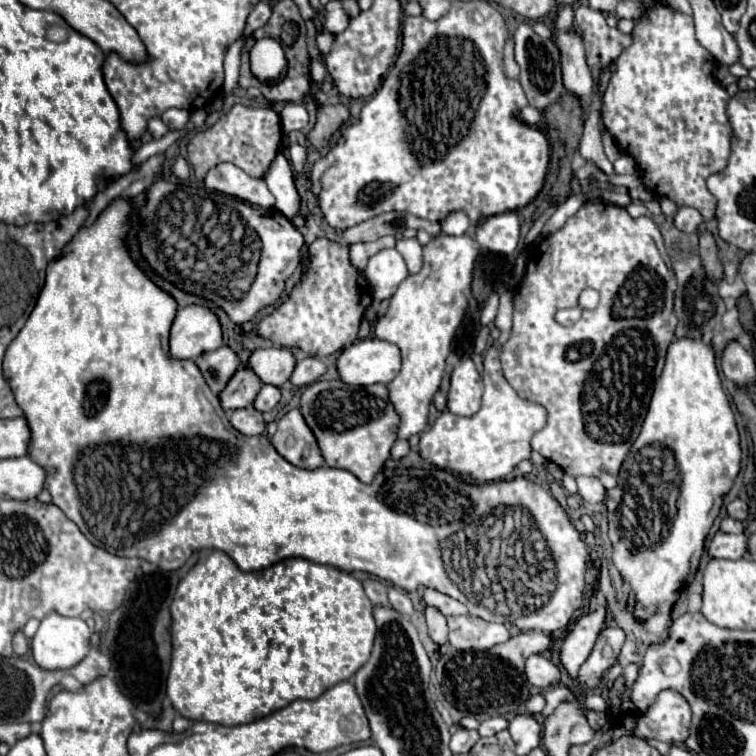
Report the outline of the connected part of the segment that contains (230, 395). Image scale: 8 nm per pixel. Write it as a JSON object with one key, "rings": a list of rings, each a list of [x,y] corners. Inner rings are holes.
{"rings":[[[239,368],[235,376],[229,380],[227,388],[219,394],[223,410],[237,410],[247,408],[253,404],[257,392],[261,390],[261,380],[251,368]]]}

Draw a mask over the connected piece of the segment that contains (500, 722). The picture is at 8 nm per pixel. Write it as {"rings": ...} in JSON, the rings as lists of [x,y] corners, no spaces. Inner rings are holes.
{"rings":[[[489,718],[485,722],[481,722],[479,726],[479,734],[481,736],[495,736],[497,732],[505,730],[509,726],[509,722],[505,718]]]}

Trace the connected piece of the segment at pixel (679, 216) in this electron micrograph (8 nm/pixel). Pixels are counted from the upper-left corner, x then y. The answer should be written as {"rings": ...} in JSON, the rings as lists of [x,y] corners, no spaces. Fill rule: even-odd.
{"rings":[[[679,208],[675,214],[675,226],[683,232],[697,232],[697,228],[705,222],[705,218],[695,208]]]}

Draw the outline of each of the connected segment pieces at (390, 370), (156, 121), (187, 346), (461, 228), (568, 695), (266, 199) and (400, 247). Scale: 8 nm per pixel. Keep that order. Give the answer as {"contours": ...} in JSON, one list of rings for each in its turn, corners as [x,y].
{"contours":[[[[357,340],[339,356],[337,370],[345,384],[389,384],[401,370],[401,352],[385,340]]],[[[154,117],[149,120],[147,124],[147,130],[151,132],[151,136],[155,138],[155,140],[159,140],[159,138],[163,138],[167,132],[169,132],[169,128],[161,122],[161,118]]],[[[191,304],[177,312],[169,338],[175,358],[197,358],[203,352],[217,350],[221,344],[221,324],[211,308]]],[[[455,210],[455,212],[449,212],[447,218],[441,222],[441,230],[445,234],[451,234],[451,236],[461,236],[469,230],[471,226],[471,220],[469,216],[463,212],[463,210]]],[[[555,686],[555,688],[549,688],[545,690],[545,700],[547,700],[547,708],[544,708],[542,714],[549,716],[553,714],[553,710],[563,704],[563,702],[569,702],[569,700],[577,700],[579,702],[579,710],[581,712],[589,712],[587,706],[585,706],[585,700],[581,696],[581,692],[577,688],[569,688],[569,686]]],[[[219,164],[211,168],[205,178],[205,186],[207,190],[215,190],[215,192],[223,192],[223,194],[241,198],[253,206],[261,206],[261,208],[275,206],[273,194],[269,192],[265,180],[251,178],[235,164]]],[[[399,238],[397,240],[397,252],[403,256],[409,274],[417,274],[423,264],[423,254],[421,254],[421,244],[417,238]]]]}

